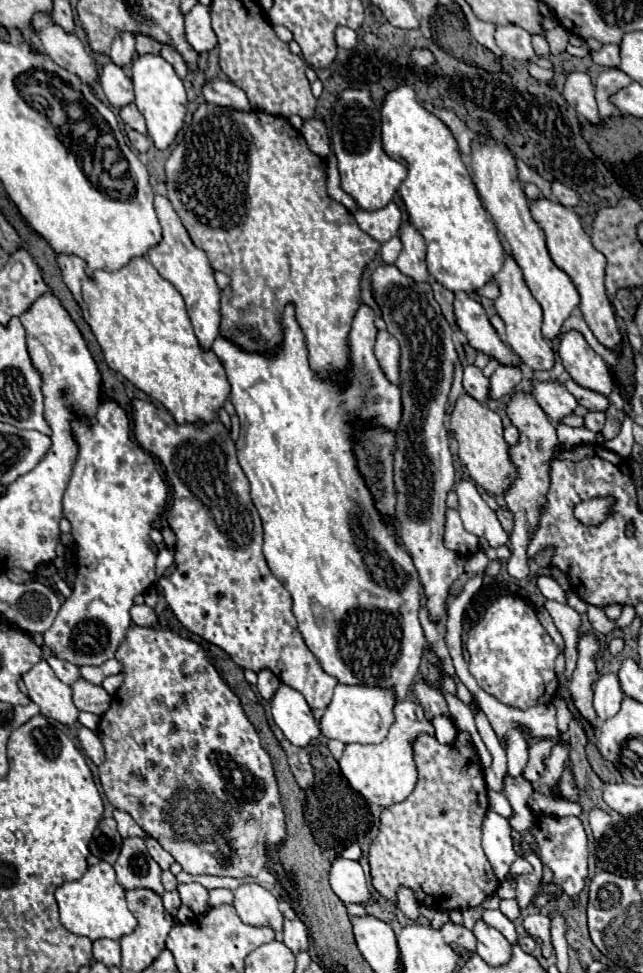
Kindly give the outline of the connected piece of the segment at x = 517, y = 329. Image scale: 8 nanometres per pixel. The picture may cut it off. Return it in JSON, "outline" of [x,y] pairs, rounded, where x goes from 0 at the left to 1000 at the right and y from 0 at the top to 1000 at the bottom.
{"outline":[[[787,263],[787,269],[784,269],[781,277],[768,284],[768,288],[778,294],[778,304],[768,308],[768,312],[771,312],[774,325],[787,333],[787,349],[790,349],[793,358],[812,368],[812,372],[821,378],[827,378],[827,380],[855,380],[862,376],[862,360],[858,360],[855,351],[840,341],[843,317],[834,310],[834,306],[824,302],[821,294],[815,292],[812,280],[809,280],[809,275],[799,269],[796,263]]]}

